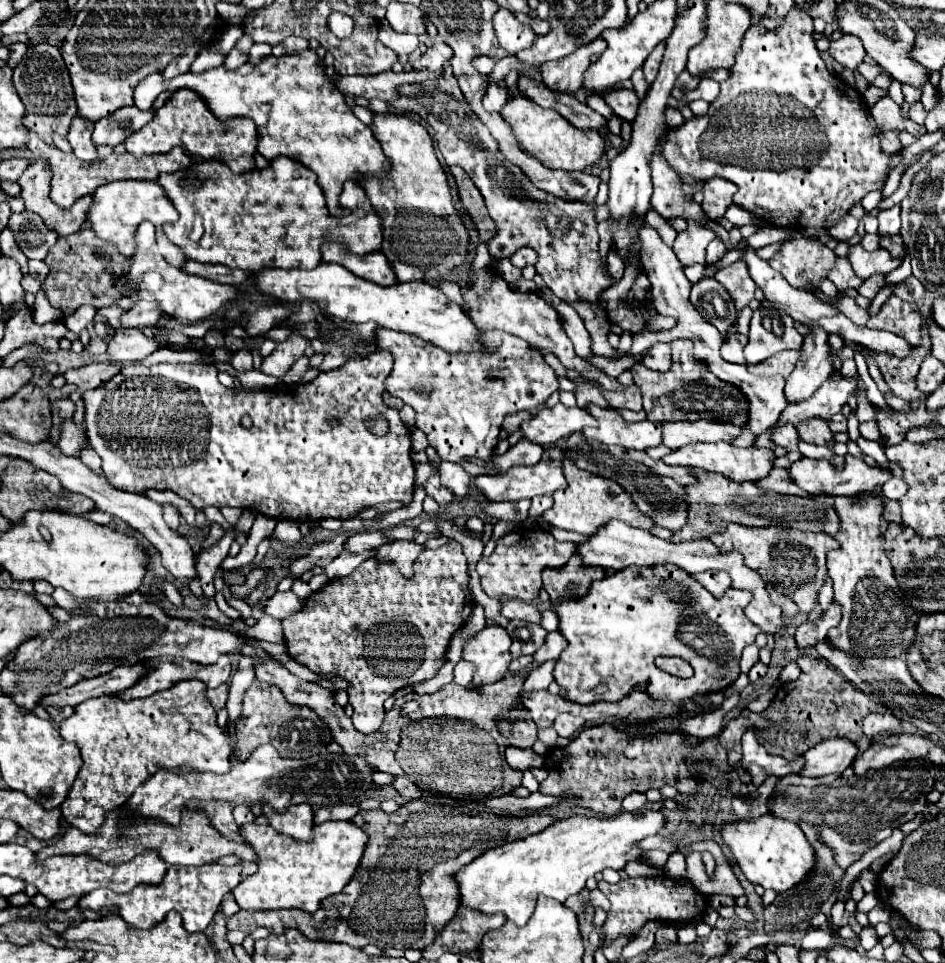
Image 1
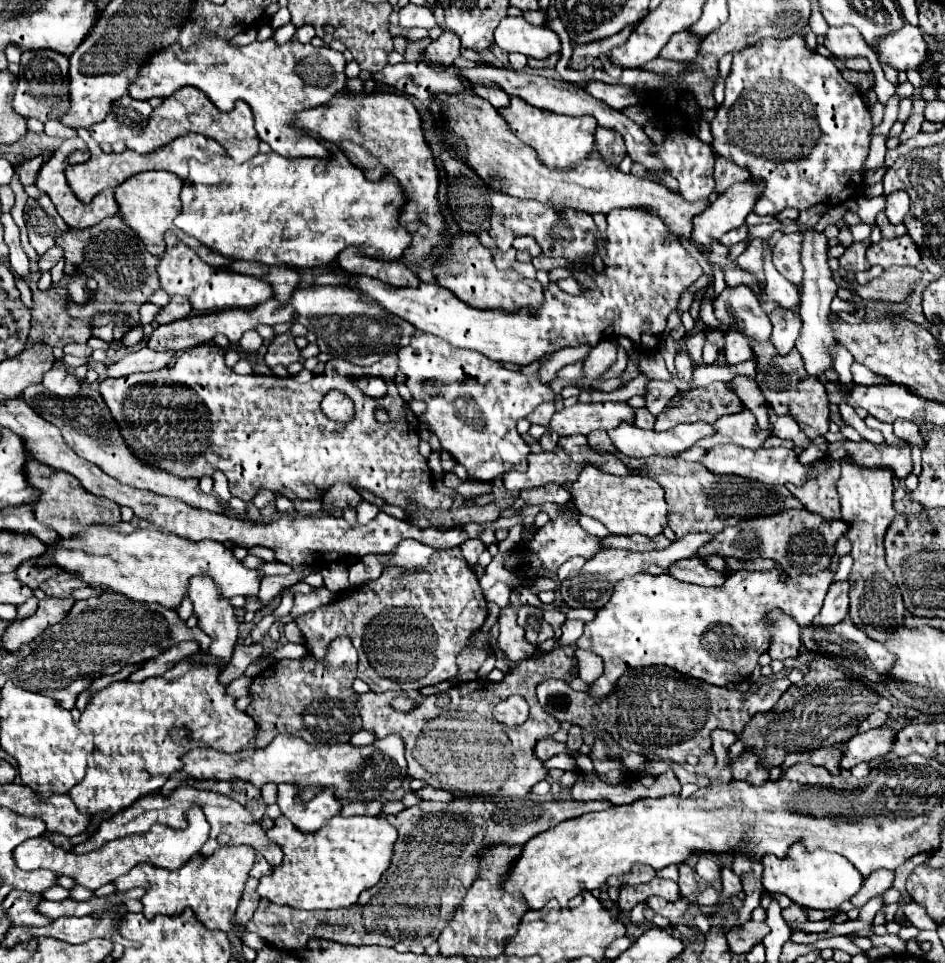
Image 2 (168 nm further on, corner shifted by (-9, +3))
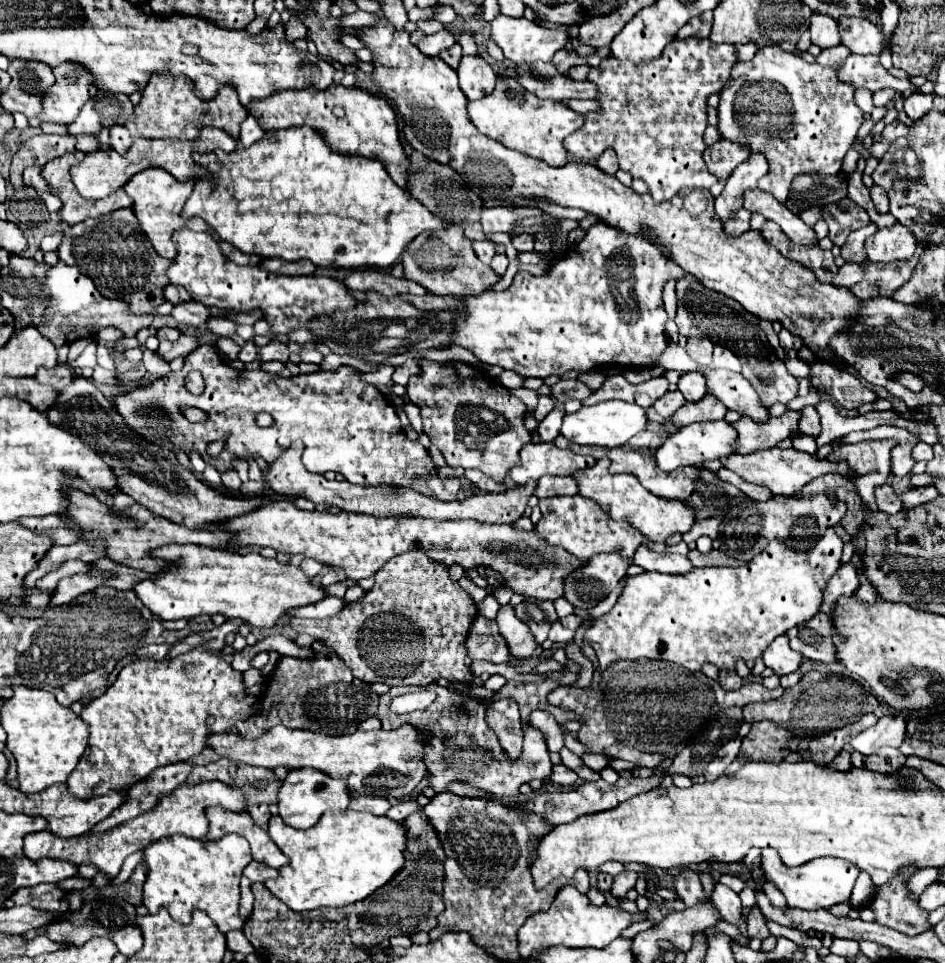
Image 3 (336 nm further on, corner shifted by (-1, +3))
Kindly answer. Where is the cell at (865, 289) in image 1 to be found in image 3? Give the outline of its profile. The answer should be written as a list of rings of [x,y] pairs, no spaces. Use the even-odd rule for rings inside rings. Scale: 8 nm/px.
[[[845,263],[839,267],[839,273],[835,275],[835,279],[831,283],[835,283],[837,287],[853,287],[855,283],[859,283],[864,277],[864,269],[862,264]]]

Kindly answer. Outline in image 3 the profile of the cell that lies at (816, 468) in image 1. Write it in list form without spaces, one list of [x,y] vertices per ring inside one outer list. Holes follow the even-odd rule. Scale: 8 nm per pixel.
[[[911,441],[911,443],[899,443],[899,445],[893,447],[893,473],[897,477],[907,475],[913,469],[913,465],[915,465],[915,459],[911,455],[913,445],[915,443]]]

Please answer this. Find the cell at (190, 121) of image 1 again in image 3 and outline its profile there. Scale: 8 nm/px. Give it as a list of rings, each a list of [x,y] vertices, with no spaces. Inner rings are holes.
[[[164,69],[155,73],[147,87],[143,89],[141,101],[135,105],[133,117],[123,125],[111,127],[111,147],[119,153],[125,153],[131,147],[131,137],[143,137],[143,139],[197,139],[199,129],[205,125],[217,127],[225,133],[229,133],[233,139],[239,139],[239,125],[247,117],[247,109],[239,103],[237,91],[231,85],[221,85],[217,95],[211,101],[199,99],[195,95],[193,85],[186,79],[182,79],[179,70]]]

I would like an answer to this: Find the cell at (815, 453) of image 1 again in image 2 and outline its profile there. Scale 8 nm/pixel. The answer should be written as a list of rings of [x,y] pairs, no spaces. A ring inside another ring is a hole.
[[[771,413],[771,421],[775,423],[773,433],[781,439],[791,439],[797,449],[807,449],[809,445],[813,445],[813,441],[803,433],[803,429],[793,419],[787,419],[787,415],[779,417],[779,415]]]

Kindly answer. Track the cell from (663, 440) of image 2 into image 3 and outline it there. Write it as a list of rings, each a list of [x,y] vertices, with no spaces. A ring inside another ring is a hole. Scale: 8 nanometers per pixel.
[[[705,421],[705,423],[691,423],[683,427],[679,433],[671,435],[655,453],[657,465],[663,471],[673,471],[683,465],[699,465],[705,461],[729,457],[737,451],[737,431],[727,421]]]

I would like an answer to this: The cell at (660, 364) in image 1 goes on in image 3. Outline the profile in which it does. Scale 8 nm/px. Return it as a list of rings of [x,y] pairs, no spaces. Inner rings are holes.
[[[689,373],[679,379],[679,391],[685,395],[687,401],[701,401],[707,393],[705,377],[701,373]]]

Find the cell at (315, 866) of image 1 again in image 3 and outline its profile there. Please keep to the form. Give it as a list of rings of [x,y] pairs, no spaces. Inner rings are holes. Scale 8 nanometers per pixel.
[[[329,811],[319,823],[311,829],[293,829],[283,823],[279,815],[269,821],[269,837],[277,843],[279,849],[285,849],[285,855],[291,859],[279,869],[279,877],[265,881],[267,889],[281,899],[293,911],[311,911],[315,907],[345,907],[349,903],[361,901],[375,893],[379,887],[389,883],[405,863],[403,851],[407,845],[407,827],[389,817],[377,817],[371,813],[357,811]]]

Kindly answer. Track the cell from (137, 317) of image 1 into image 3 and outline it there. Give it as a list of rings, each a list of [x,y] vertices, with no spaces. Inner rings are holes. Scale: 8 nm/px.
[[[189,301],[189,303],[181,303],[173,309],[171,317],[177,321],[177,323],[183,323],[183,325],[195,325],[195,327],[201,327],[207,323],[207,319],[211,317],[207,307],[199,301]]]

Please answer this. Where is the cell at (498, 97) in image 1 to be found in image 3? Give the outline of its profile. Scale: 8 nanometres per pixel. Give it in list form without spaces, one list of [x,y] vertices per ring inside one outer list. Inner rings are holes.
[[[481,55],[463,57],[457,73],[459,73],[459,87],[463,89],[465,97],[471,101],[483,99],[495,87],[497,75],[487,63],[487,59],[483,59]]]

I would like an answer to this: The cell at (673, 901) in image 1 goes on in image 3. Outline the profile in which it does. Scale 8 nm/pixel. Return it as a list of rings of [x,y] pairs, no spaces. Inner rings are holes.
[[[623,871],[623,873],[619,873],[617,877],[613,877],[611,895],[613,897],[625,897],[625,893],[635,887],[635,881],[637,881],[637,873],[635,871]]]

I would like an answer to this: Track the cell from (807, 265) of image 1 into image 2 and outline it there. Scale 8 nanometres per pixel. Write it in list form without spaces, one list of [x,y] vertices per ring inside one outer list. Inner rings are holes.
[[[796,232],[783,235],[783,239],[779,239],[779,243],[773,247],[773,265],[785,279],[789,279],[795,285],[799,285],[803,277],[801,245],[803,245],[803,235]]]

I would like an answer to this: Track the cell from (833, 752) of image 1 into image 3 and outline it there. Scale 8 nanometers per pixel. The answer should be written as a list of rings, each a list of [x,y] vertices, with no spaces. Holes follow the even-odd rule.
[[[905,715],[881,717],[873,727],[855,735],[851,739],[851,745],[863,755],[873,755],[879,747],[885,747],[885,745],[899,749],[905,739],[905,727],[907,727]]]

